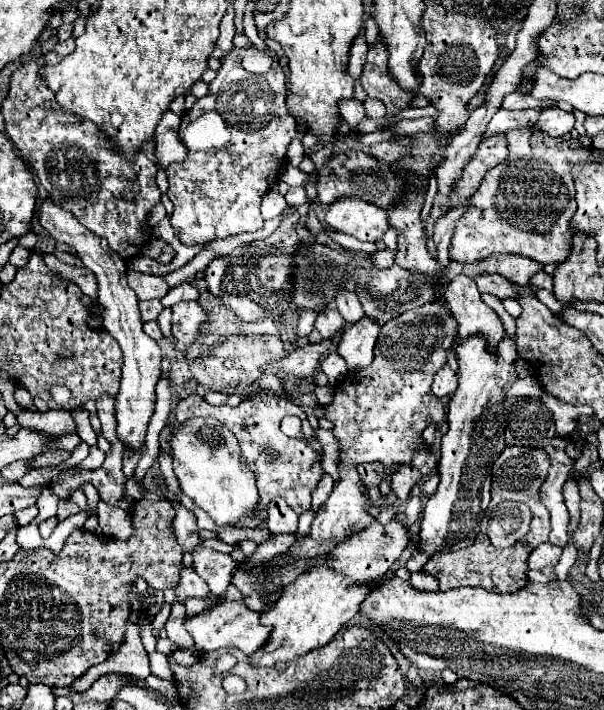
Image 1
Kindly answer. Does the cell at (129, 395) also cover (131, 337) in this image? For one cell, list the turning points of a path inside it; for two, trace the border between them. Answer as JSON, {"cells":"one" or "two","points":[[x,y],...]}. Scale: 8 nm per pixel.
{"cells":"one","points":[[131,366]]}

